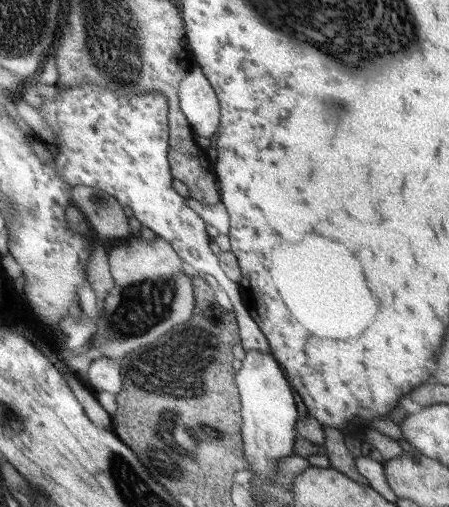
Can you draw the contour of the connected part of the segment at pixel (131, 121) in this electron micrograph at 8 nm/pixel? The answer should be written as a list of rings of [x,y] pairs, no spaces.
[[[83,83],[75,87],[58,87],[59,95],[53,101],[43,101],[35,109],[36,114],[49,124],[48,128],[54,137],[58,154],[54,159],[54,169],[63,176],[67,184],[77,186],[90,186],[99,188],[102,192],[113,196],[121,206],[129,206],[133,210],[135,218],[143,226],[147,226],[153,232],[167,240],[177,250],[183,262],[188,263],[195,271],[209,274],[215,277],[219,289],[214,293],[215,300],[222,308],[233,310],[238,319],[239,336],[243,350],[261,350],[269,357],[269,340],[259,330],[255,321],[250,320],[251,314],[243,302],[242,285],[229,280],[223,273],[217,255],[211,252],[211,238],[205,230],[203,218],[201,218],[181,197],[173,186],[174,175],[171,172],[170,153],[170,105],[167,96],[159,91],[149,91],[143,95],[117,95],[110,89],[101,87],[95,83]]]

